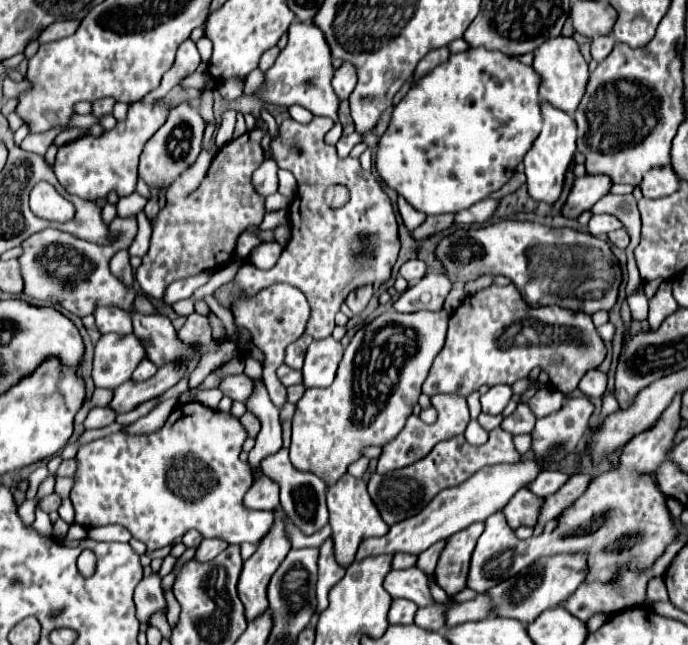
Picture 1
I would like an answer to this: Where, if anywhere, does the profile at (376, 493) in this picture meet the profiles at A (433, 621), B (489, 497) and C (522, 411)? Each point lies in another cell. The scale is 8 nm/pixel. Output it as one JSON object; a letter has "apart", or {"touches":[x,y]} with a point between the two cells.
{"A":"apart","B":{"touches":[455,486]},"C":{"touches":[505,430]}}

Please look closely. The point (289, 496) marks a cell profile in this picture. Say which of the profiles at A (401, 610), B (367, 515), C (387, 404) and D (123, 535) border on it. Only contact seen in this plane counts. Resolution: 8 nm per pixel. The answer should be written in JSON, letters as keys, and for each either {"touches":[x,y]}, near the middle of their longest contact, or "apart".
{"A":"apart","B":{"touches":[326,504]},"C":{"touches":[304,471]},"D":"apart"}

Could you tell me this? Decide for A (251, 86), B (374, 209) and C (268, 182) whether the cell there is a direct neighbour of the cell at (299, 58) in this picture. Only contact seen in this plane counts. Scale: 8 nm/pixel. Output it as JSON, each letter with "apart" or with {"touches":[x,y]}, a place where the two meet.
{"A":{"touches":[263,83]},"B":{"touches":[324,116]},"C":"apart"}

